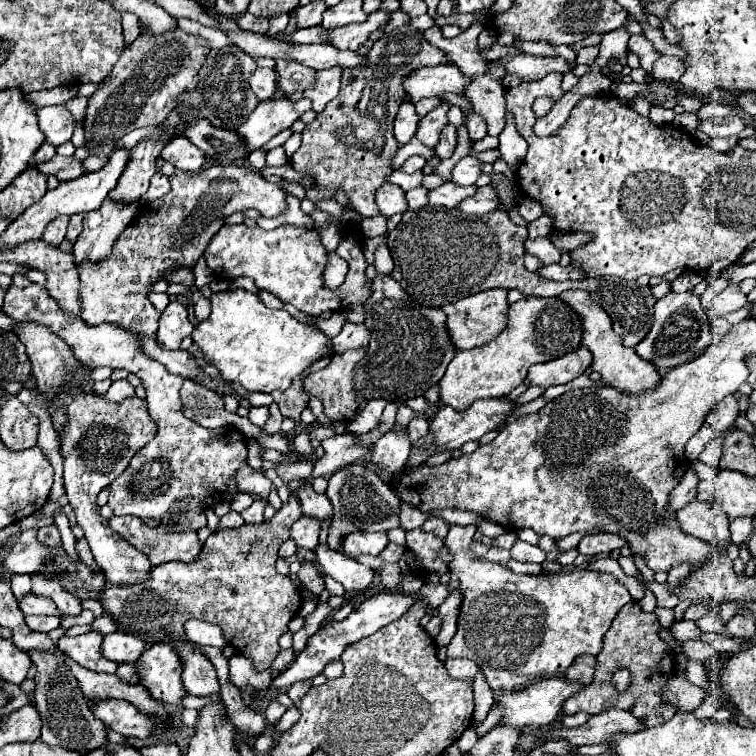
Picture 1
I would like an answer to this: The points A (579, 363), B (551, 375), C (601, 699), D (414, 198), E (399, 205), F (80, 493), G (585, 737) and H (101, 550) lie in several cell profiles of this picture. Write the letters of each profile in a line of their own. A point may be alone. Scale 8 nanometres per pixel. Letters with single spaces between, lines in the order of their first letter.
A B
C
D
E
F H
G

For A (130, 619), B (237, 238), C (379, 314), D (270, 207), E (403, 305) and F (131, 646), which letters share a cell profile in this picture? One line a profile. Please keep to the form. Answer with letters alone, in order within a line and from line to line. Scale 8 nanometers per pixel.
A
B
C E
D
F

